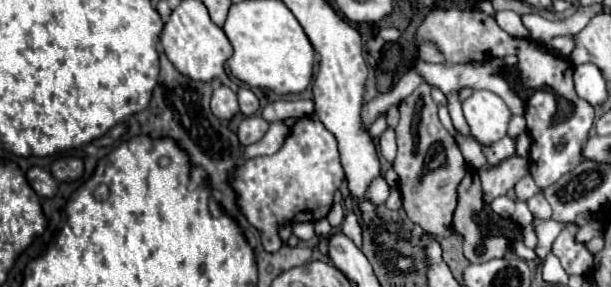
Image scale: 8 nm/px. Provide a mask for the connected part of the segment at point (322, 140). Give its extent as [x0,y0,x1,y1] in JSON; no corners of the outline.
[231,112,345,252]

